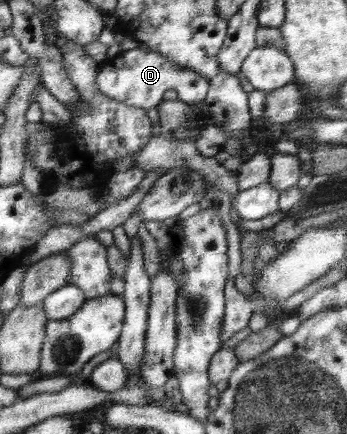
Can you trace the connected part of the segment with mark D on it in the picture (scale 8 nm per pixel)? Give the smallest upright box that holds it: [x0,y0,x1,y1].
[97,47,209,111]

